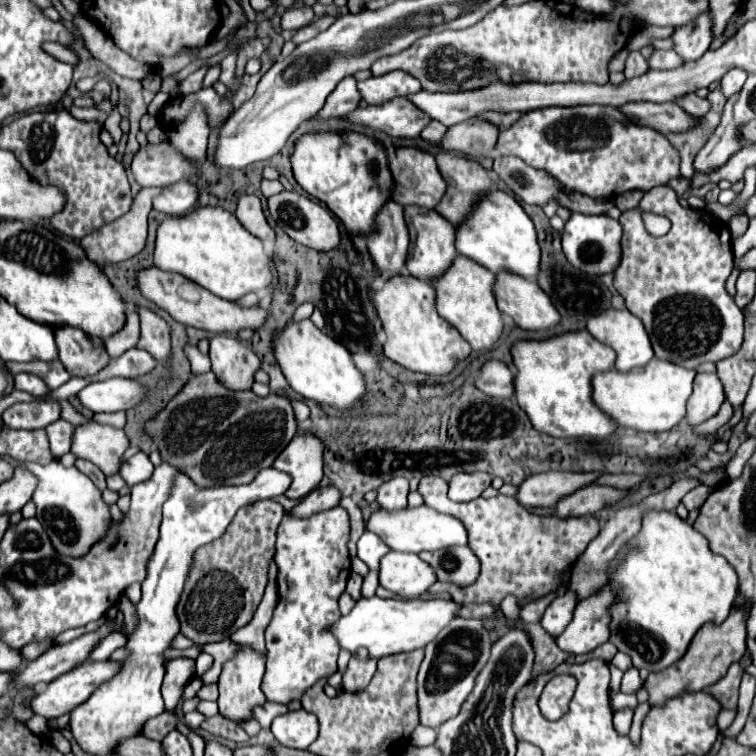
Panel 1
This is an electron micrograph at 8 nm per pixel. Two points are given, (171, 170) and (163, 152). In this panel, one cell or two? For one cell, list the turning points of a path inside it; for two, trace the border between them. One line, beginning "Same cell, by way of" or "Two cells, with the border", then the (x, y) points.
Same cell, by way of (172, 160)

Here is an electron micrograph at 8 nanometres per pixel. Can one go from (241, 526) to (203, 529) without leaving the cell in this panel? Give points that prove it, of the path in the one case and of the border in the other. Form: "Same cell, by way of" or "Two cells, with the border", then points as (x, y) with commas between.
Two cells, with the border (187, 581), (194, 564), (195, 552), (205, 544), (214, 542), (217, 538), (223, 536), (241, 508), (259, 500), (276, 498)

